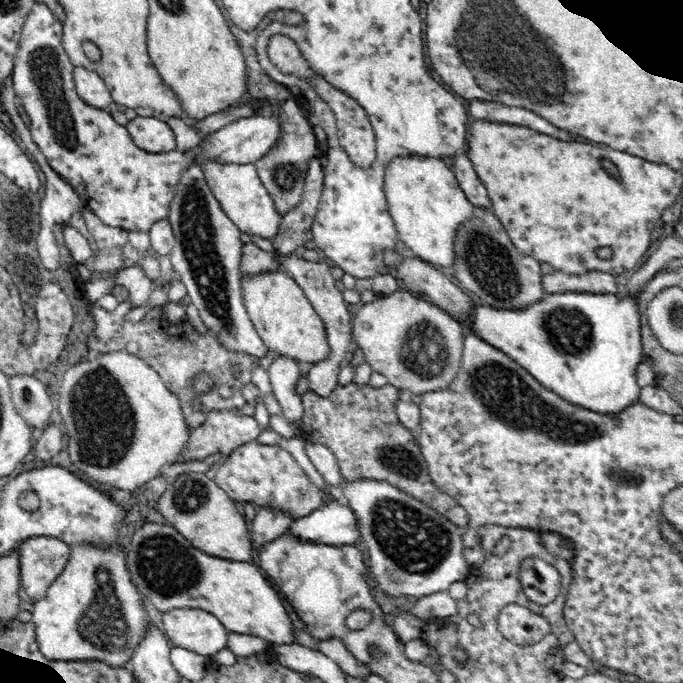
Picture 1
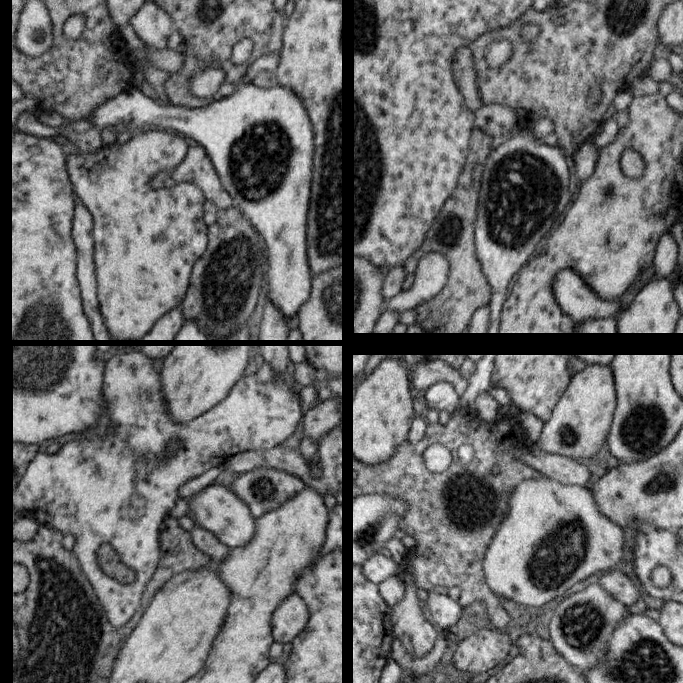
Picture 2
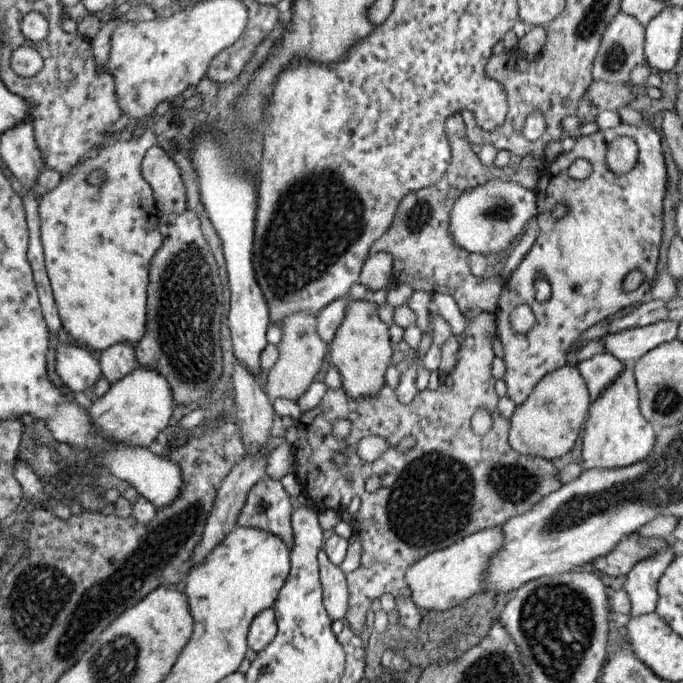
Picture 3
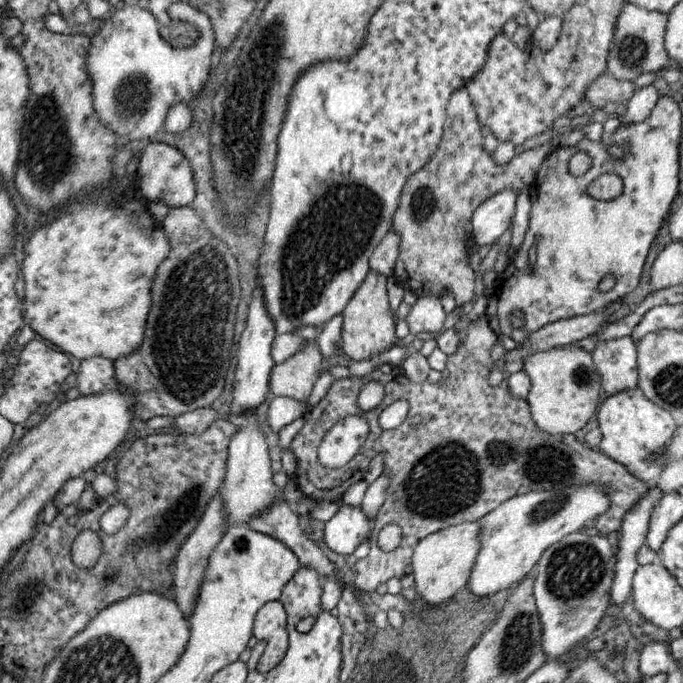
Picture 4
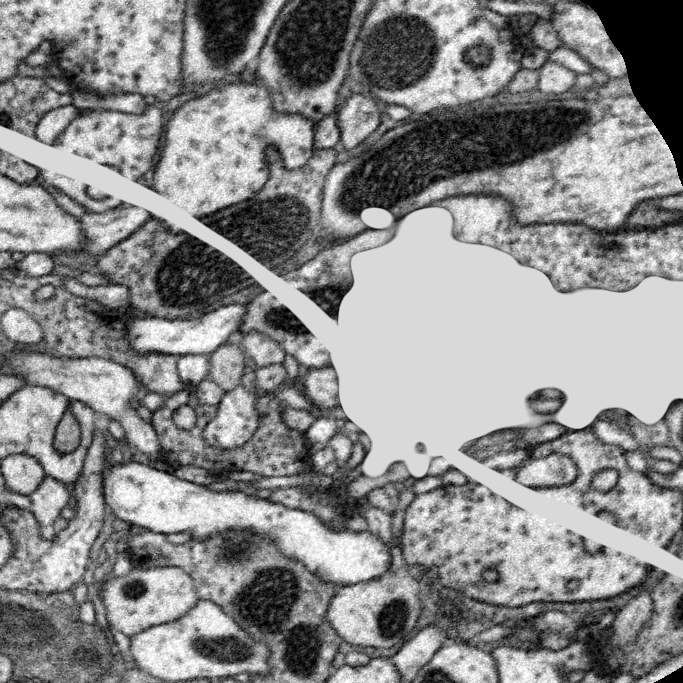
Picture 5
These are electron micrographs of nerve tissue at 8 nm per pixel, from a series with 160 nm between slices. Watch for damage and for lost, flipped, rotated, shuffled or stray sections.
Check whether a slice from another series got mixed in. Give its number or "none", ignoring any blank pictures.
none

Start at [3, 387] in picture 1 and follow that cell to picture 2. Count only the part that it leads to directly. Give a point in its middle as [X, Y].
[640, 663]

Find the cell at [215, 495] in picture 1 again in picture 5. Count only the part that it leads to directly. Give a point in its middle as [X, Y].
[380, 612]

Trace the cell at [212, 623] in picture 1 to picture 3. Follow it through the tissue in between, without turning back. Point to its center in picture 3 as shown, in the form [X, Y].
[671, 382]

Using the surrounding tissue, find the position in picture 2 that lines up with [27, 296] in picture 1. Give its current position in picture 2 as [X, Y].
[489, 671]

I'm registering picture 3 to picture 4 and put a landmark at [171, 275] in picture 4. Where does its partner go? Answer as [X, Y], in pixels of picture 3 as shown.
[168, 277]

